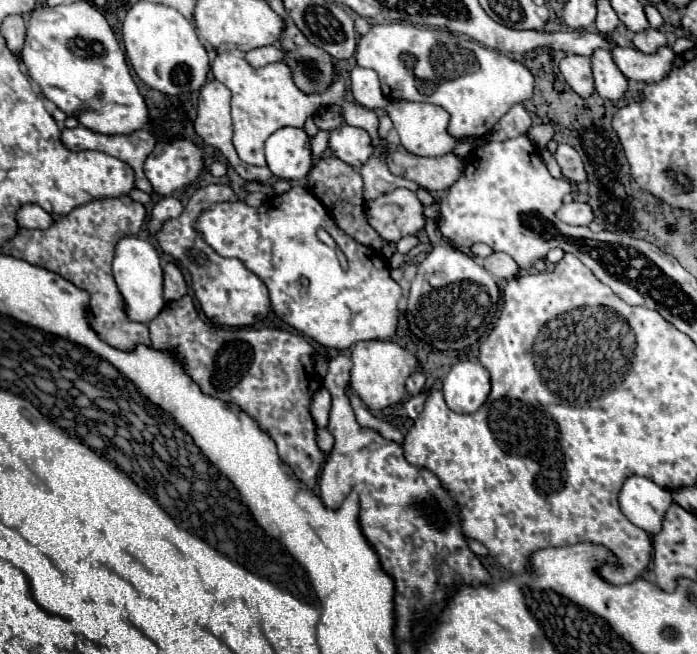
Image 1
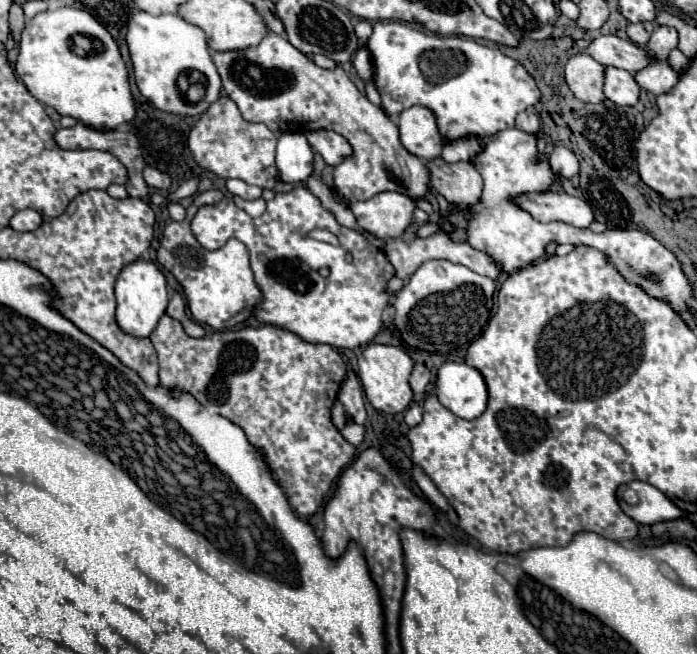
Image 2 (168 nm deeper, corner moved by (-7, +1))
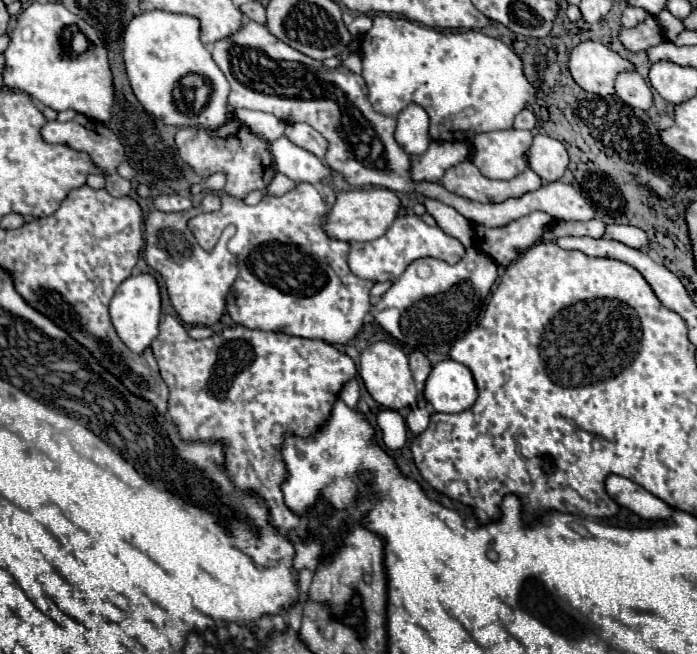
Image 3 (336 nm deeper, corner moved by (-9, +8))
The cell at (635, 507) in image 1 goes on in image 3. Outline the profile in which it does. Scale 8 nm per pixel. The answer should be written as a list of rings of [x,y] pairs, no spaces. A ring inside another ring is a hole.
[[[610,474],[606,478],[606,492],[620,506],[632,510],[634,514],[646,520],[666,520],[674,512],[668,504],[664,504],[664,500],[660,500],[658,496],[652,496],[652,492],[644,490],[636,482],[618,474]]]

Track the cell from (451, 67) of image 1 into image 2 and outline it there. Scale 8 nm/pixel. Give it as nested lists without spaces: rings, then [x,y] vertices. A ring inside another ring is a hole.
[[[378,21],[366,49],[372,55],[374,85],[382,97],[382,111],[394,117],[412,105],[422,105],[434,113],[446,143],[470,135],[488,139],[496,131],[514,127],[516,115],[534,107],[540,99],[534,79],[520,61],[470,37],[444,37],[416,25]]]

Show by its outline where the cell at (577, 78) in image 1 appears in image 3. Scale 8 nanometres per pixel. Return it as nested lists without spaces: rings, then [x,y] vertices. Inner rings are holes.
[[[578,44],[572,52],[570,52],[570,62],[568,62],[570,74],[576,80],[576,84],[580,88],[584,88],[586,92],[598,94],[602,98],[614,94],[614,80],[622,70],[632,70],[632,64],[624,58],[620,58],[616,52],[612,52],[610,48],[606,48],[604,44]]]

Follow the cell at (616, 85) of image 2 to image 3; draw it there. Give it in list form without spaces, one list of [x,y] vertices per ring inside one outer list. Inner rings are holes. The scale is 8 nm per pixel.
[[[620,72],[616,78],[616,94],[634,108],[648,110],[652,106],[652,92],[638,72]]]

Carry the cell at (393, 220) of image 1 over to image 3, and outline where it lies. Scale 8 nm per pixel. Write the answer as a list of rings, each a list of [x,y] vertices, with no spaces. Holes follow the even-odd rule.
[[[388,188],[338,192],[338,198],[326,216],[324,230],[328,232],[328,236],[338,238],[338,240],[346,240],[346,242],[376,240],[384,232],[388,232],[388,228],[392,226],[392,220],[396,220],[396,216],[398,216],[398,212],[400,212],[400,200]]]

